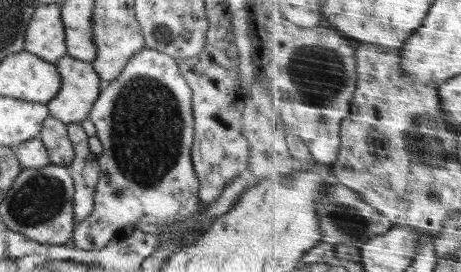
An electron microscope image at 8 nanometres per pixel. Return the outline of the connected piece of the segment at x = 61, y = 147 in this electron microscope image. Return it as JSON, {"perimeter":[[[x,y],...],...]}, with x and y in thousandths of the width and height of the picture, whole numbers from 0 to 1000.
{"perimeter":[[[104,419],[93,445],[85,511],[104,555],[108,603],[132,607],[148,621],[161,592],[161,540],[145,493],[145,456]]]}

